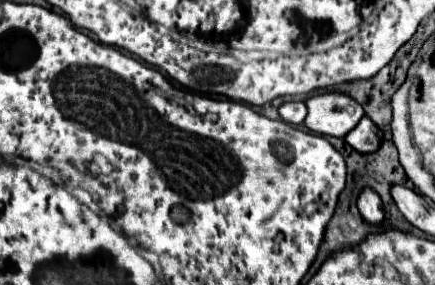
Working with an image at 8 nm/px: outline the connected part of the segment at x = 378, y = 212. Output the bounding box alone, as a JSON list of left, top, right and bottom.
[358,187,384,223]

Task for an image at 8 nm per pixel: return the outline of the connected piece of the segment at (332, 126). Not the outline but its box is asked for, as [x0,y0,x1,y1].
[304,91,364,137]

